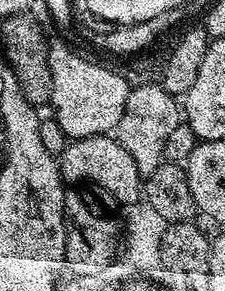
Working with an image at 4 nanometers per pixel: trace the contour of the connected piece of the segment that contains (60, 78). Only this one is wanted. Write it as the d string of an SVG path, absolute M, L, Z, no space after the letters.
M51 41L49 47L52 117L59 122L67 139L87 138L93 134L110 134L117 127L124 112L124 104L132 89L131 83L126 83L116 71L73 54L62 42Z

